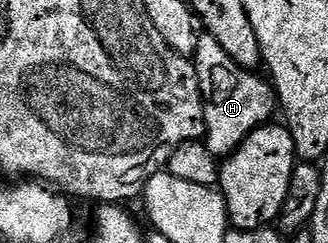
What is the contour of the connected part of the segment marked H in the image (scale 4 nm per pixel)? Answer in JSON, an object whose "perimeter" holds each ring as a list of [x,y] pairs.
{"perimeter":[[[206,32],[201,33],[196,45],[194,65],[200,85],[200,95],[204,97],[206,143],[213,156],[217,160],[223,160],[242,145],[248,134],[253,134],[258,127],[273,121],[272,113],[277,113],[278,110],[276,92],[267,77],[259,78],[261,76],[259,73],[242,68],[230,56],[226,56],[226,48],[222,48],[222,44],[218,44],[218,40],[214,40],[214,36],[210,36]]]}

